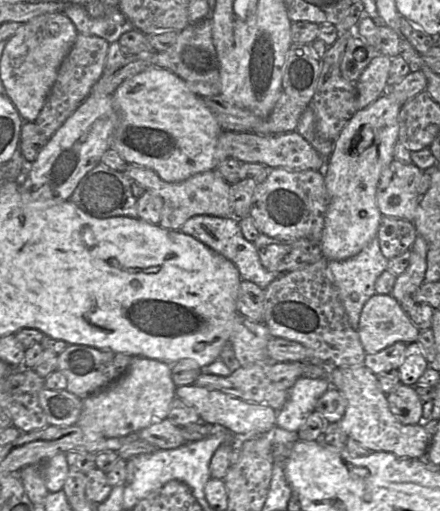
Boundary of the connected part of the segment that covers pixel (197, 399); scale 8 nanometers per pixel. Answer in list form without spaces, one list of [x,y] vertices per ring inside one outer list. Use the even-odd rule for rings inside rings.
[[[195,384],[176,387],[176,397],[194,407],[200,420],[209,424],[218,424],[229,429],[238,438],[238,444],[261,436],[276,426],[276,414],[273,408],[233,397],[218,390],[208,389]]]

